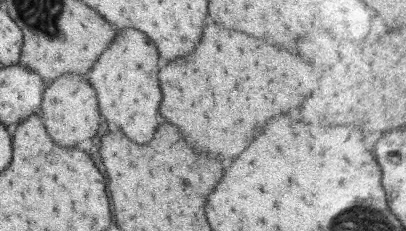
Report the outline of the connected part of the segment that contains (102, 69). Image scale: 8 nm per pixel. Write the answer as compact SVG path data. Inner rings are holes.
M124 29L112 45L100 55L90 71L100 113L108 123L114 123L134 143L148 143L158 127L158 107L162 101L158 85L158 51L156 45L136 29ZM102 83L102 85L100 85Z

